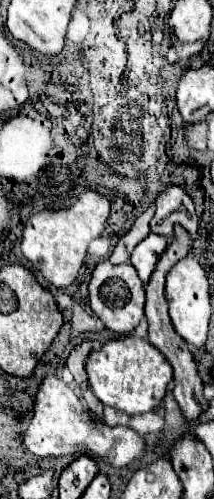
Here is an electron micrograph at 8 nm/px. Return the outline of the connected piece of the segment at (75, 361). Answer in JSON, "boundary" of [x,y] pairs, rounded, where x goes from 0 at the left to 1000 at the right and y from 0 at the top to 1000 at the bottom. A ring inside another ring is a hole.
{"boundary":[[[388,683],[379,691],[341,695],[341,703],[322,707],[322,719],[313,719],[313,735],[332,739],[332,747],[350,756],[350,768],[379,776],[388,788],[416,780],[407,747],[397,747],[397,723],[407,723],[416,703],[425,703],[425,683]]]}

